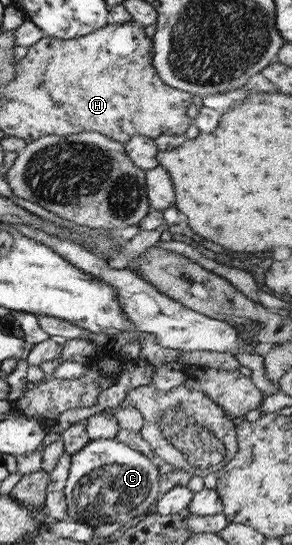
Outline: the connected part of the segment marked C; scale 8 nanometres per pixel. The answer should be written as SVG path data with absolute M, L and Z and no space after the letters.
M90 439L90 442L86 443L80 450L69 455L69 461L64 500L66 501L66 514L74 522L92 527L100 526L100 524L114 524L114 522L126 525L135 516L141 518L142 515L146 514L150 506L154 505L154 502L162 495L158 484L160 464L155 465L141 452L136 452L115 439Z

